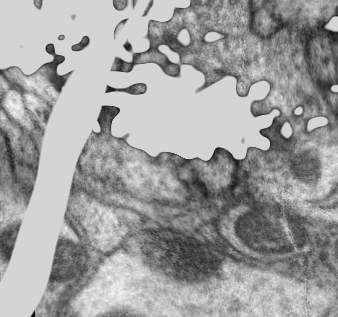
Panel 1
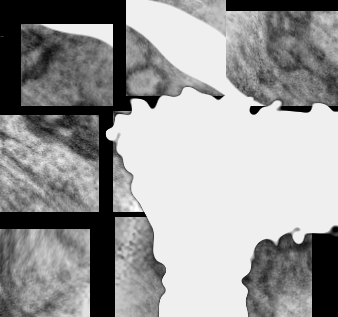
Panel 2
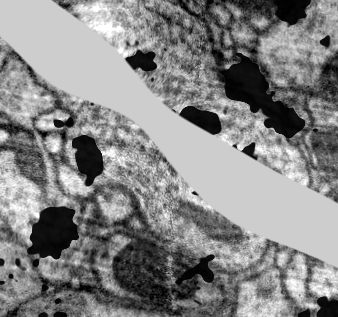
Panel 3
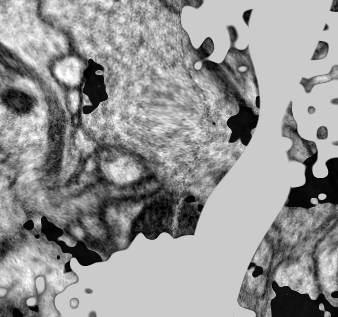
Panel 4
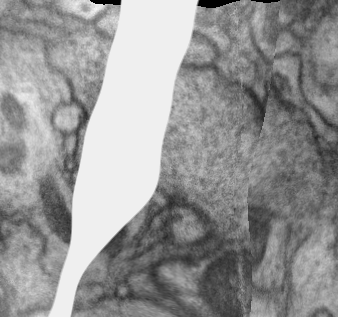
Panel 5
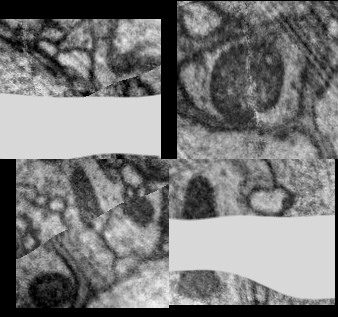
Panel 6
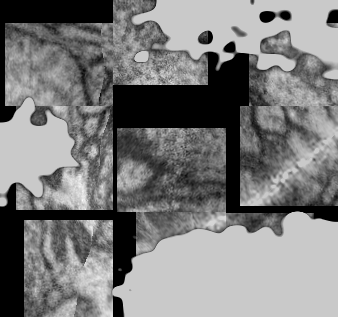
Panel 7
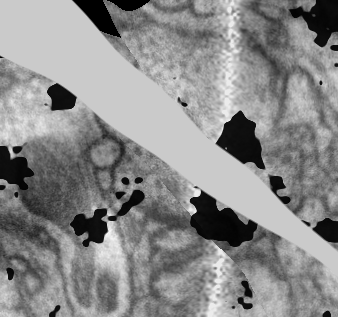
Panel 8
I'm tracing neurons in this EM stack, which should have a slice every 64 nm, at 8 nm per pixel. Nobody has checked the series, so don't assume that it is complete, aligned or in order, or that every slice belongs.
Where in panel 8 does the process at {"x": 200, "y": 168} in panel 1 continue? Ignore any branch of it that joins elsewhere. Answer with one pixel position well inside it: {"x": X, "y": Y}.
{"x": 181, "y": 238}

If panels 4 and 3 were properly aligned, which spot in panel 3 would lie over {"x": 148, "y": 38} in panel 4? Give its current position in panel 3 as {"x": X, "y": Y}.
{"x": 172, "y": 42}

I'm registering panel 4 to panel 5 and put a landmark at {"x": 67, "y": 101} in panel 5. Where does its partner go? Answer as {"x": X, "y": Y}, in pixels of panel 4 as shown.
{"x": 66, "y": 51}

